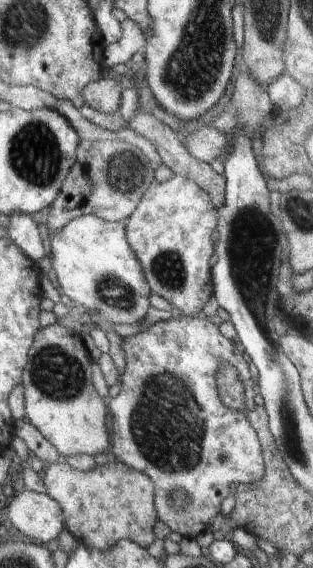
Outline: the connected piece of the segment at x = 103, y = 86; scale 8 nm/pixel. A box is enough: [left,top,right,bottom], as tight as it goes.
[83,76,122,114]

